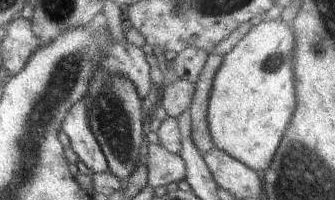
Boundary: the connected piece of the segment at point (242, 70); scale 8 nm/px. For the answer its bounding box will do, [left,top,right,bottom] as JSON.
[209,18,299,173]

